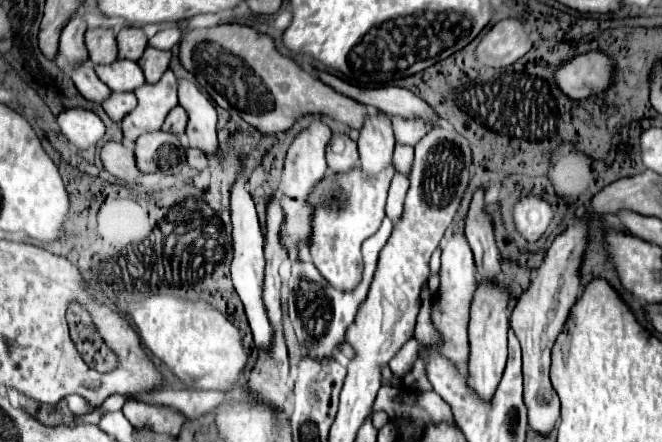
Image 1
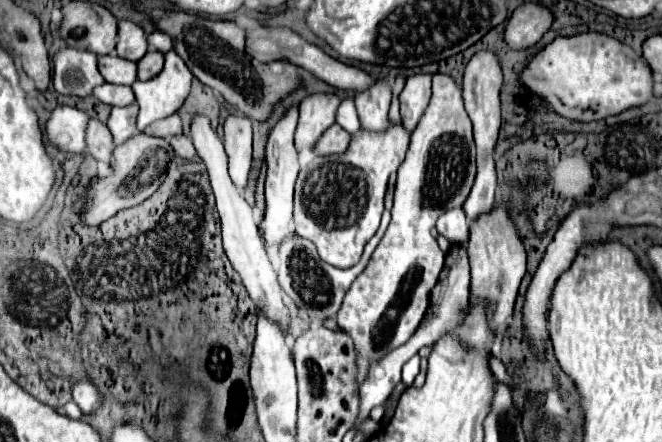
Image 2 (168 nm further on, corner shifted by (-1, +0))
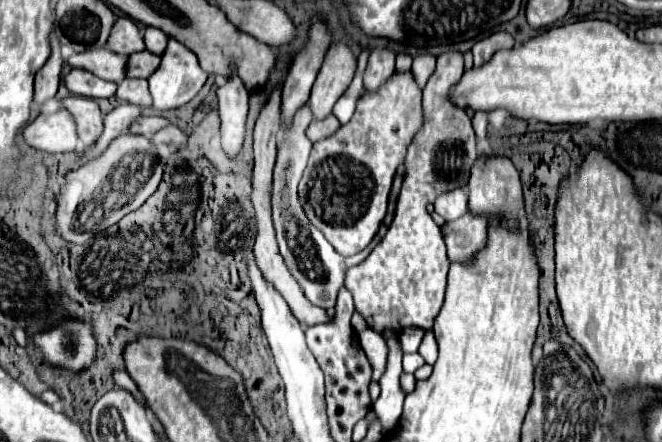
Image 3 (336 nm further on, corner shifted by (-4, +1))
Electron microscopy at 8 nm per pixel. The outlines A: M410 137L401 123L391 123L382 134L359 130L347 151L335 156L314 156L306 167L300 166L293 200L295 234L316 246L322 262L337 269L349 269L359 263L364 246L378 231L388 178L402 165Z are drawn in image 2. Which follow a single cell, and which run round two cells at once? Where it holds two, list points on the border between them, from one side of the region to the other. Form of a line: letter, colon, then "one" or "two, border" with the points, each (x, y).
A: one

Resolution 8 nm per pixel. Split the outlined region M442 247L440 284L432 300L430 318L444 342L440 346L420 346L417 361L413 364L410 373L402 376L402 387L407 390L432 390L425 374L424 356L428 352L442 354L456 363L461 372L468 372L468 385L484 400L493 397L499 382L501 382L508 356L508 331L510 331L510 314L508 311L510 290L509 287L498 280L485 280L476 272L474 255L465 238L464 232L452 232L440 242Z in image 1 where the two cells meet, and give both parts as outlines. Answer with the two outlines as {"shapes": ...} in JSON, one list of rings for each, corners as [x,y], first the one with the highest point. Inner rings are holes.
{"shapes":[[[[452,232],[440,242],[442,247],[440,284],[432,300],[430,318],[444,342],[440,346],[420,346],[417,361],[413,364],[410,373],[402,376],[402,387],[407,390],[432,390],[425,374],[424,356],[428,352],[442,354],[456,363],[461,372],[466,372],[470,355],[468,341],[468,323],[470,319],[470,306],[476,288],[476,265],[474,255],[465,238],[464,232]]],[[[478,274],[476,280],[468,323],[468,341],[470,344],[467,368],[468,385],[484,400],[489,400],[501,382],[508,356],[507,336],[508,331],[510,331],[510,314],[507,305],[509,305],[510,290],[501,279],[485,280]]]]}

